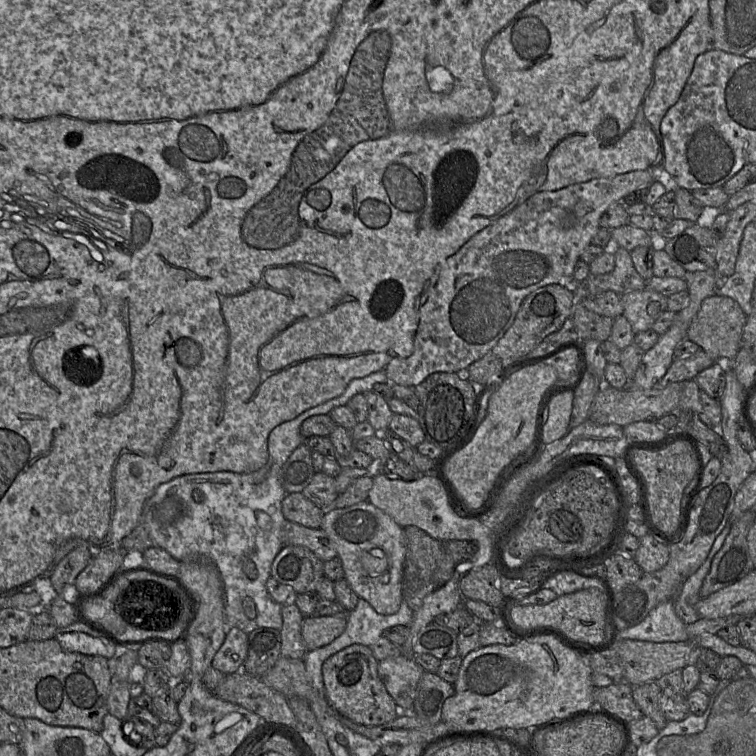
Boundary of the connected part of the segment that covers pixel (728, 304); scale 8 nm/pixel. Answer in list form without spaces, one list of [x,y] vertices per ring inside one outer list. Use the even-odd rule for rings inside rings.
[[[719,295],[707,297],[701,303],[687,331],[687,339],[696,343],[714,360],[731,363],[741,347],[741,336],[746,319],[747,315],[732,298]]]

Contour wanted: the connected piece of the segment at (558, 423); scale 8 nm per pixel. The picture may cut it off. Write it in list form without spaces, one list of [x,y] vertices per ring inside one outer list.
[[[577,387],[557,394],[549,404],[548,417],[543,429],[544,445],[563,438],[569,432],[574,392]]]

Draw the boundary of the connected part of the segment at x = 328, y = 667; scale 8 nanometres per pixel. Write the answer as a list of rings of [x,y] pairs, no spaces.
[[[353,644],[330,656],[322,665],[325,696],[332,708],[364,726],[383,725],[402,714],[378,676],[378,663],[370,647]]]

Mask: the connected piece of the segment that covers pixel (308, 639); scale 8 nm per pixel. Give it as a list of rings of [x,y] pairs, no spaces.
[[[347,613],[305,617],[301,626],[301,634],[307,651],[326,646],[339,637],[347,625]]]

